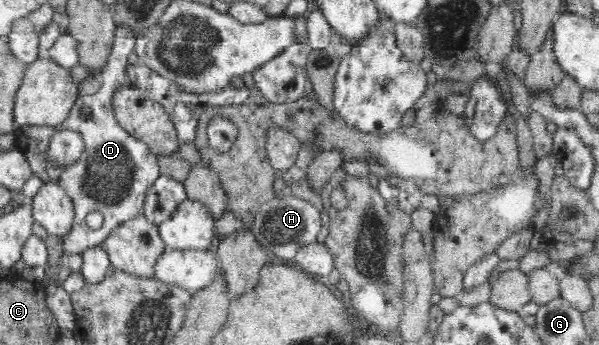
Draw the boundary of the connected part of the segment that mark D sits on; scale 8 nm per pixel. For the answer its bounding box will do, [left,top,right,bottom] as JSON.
[16,25,162,264]

